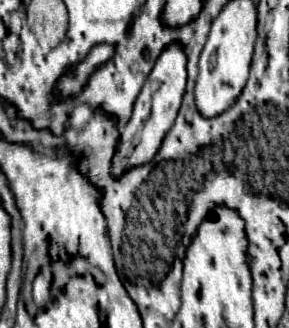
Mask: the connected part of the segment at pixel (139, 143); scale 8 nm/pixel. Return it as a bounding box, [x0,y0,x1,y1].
[112,44,186,176]

